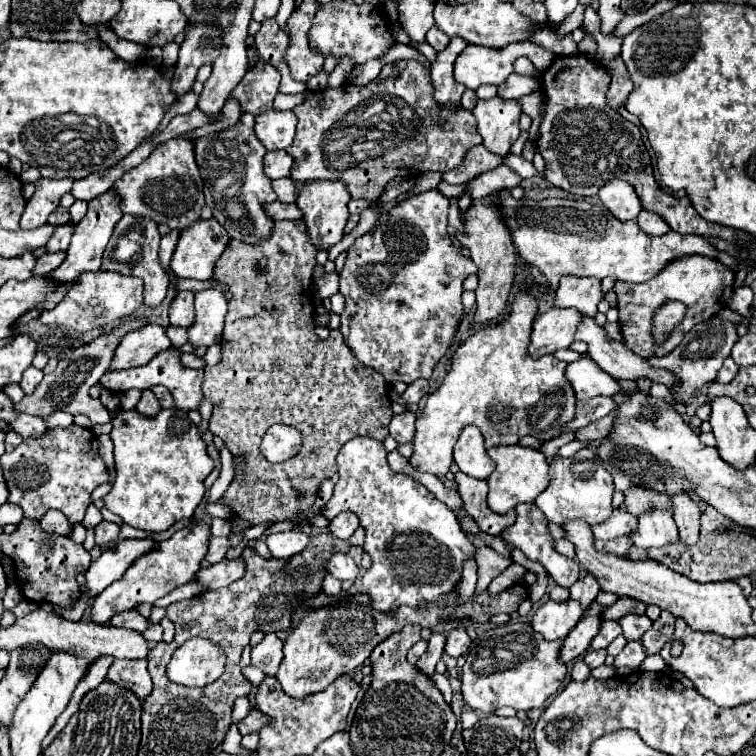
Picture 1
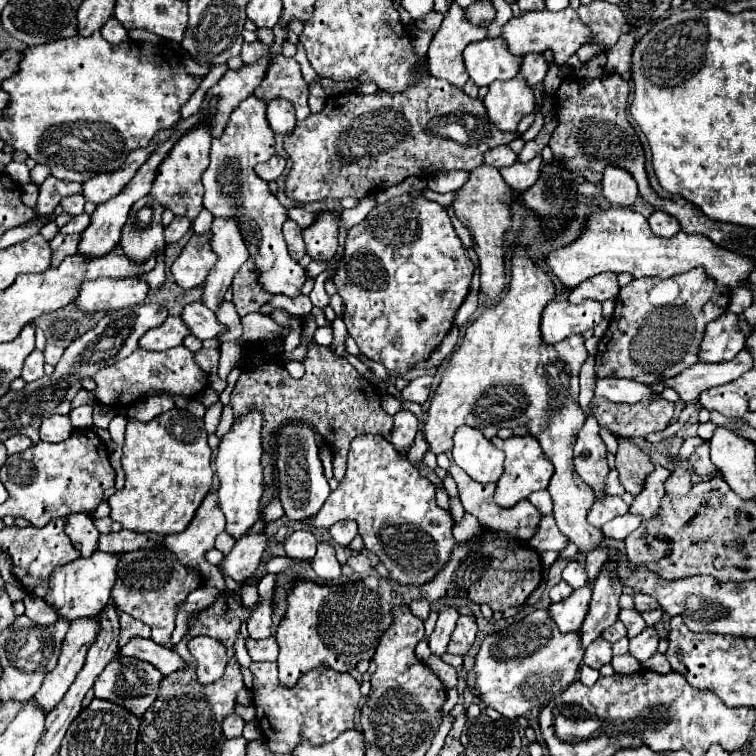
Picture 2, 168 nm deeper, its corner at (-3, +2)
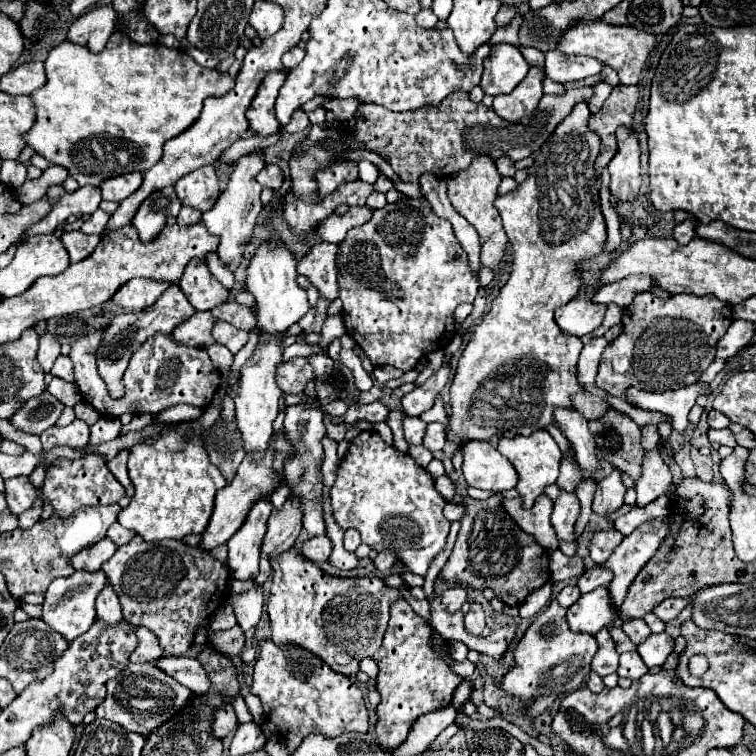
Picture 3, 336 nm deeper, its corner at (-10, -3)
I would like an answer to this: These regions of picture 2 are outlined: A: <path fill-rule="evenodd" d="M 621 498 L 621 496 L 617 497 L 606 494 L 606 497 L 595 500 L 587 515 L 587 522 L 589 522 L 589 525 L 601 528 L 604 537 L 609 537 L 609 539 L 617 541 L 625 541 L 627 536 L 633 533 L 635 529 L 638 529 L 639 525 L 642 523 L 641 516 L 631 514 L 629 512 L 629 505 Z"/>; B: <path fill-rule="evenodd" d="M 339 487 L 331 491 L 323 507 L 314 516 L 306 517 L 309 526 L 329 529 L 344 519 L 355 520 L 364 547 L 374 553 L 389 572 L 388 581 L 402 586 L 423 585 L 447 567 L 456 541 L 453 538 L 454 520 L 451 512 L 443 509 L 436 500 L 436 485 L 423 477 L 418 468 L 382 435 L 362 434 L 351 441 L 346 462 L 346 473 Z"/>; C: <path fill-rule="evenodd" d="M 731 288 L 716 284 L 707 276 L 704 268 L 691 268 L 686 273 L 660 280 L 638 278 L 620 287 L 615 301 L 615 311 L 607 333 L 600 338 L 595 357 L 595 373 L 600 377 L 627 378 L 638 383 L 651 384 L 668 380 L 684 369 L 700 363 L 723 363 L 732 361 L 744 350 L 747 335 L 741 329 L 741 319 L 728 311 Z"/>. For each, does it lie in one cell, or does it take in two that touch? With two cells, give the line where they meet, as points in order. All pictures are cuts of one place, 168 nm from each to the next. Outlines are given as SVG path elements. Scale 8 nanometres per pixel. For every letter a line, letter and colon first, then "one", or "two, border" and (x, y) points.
A: two, border (629, 512), (615, 516), (599, 527)
B: one
C: two, border (727, 311), (711, 320), (705, 326), (698, 344), (698, 361)

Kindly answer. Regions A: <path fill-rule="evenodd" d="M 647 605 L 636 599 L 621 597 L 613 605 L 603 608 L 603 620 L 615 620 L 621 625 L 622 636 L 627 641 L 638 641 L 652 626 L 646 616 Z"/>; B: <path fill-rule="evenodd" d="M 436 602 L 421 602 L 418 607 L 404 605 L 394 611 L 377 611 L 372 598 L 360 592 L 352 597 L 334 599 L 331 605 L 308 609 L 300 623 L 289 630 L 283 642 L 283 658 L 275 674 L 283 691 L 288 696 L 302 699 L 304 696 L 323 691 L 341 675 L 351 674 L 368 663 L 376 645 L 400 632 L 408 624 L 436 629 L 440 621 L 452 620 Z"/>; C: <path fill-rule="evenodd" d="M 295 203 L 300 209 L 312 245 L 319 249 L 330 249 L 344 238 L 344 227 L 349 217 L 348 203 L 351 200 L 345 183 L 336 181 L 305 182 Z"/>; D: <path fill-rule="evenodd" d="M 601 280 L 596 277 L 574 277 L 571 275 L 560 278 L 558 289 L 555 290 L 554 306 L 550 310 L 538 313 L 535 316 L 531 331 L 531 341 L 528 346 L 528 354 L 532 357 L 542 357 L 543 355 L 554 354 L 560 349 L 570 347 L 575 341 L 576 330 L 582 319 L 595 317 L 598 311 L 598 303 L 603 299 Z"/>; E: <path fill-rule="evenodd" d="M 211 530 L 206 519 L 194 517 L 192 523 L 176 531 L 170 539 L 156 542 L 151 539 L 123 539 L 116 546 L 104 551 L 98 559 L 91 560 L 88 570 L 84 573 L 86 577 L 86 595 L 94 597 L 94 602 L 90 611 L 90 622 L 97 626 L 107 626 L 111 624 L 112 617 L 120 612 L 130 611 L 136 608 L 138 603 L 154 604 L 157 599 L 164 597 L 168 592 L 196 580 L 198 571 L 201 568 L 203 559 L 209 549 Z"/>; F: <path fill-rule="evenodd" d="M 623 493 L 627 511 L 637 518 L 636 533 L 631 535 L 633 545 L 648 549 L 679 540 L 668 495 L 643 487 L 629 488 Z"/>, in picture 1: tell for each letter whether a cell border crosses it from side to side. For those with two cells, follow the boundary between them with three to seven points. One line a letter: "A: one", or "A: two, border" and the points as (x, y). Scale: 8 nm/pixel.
A: two, border (645, 614), (630, 612), (617, 620)
B: one
C: one
D: two, border (554, 306), (577, 308), (585, 315)
E: two, border (155, 543), (118, 580), (108, 584), (95, 598)
F: two, border (671, 510), (651, 509), (642, 512), (636, 517)

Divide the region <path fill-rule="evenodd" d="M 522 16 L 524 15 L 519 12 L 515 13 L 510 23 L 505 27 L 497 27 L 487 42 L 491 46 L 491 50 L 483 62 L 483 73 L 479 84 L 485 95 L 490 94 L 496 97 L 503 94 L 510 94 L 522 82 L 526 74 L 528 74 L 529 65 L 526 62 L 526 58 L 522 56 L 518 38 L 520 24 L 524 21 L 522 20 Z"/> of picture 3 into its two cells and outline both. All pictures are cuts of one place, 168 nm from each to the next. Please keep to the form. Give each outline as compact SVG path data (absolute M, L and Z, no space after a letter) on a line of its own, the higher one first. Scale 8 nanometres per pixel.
M517 12L507 26L497 27L487 44L489 44L491 47L494 46L494 44L498 43L509 43L513 44L513 46L519 46L520 43L518 38L518 32L520 31L520 24L522 24L522 22L524 21L522 20L522 16L524 15Z
M494 44L483 62L479 84L485 95L510 94L528 74L529 65L519 46Z

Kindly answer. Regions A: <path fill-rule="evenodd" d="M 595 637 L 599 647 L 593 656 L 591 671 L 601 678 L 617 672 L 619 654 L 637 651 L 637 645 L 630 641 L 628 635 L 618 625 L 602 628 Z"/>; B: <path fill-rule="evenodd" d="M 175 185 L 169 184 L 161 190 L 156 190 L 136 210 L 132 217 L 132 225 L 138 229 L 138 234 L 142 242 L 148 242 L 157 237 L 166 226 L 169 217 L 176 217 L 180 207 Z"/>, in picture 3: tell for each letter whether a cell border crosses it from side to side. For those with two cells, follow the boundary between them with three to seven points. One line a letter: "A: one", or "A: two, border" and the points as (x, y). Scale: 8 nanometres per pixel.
A: two, border (609, 627), (609, 634), (613, 639), (614, 647), (618, 654)
B: one

